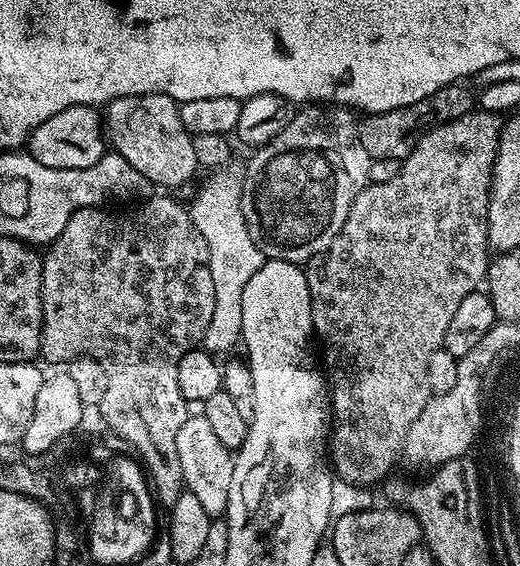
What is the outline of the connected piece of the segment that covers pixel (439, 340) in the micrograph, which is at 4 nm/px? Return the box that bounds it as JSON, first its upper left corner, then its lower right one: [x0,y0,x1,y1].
[305,116,501,487]

